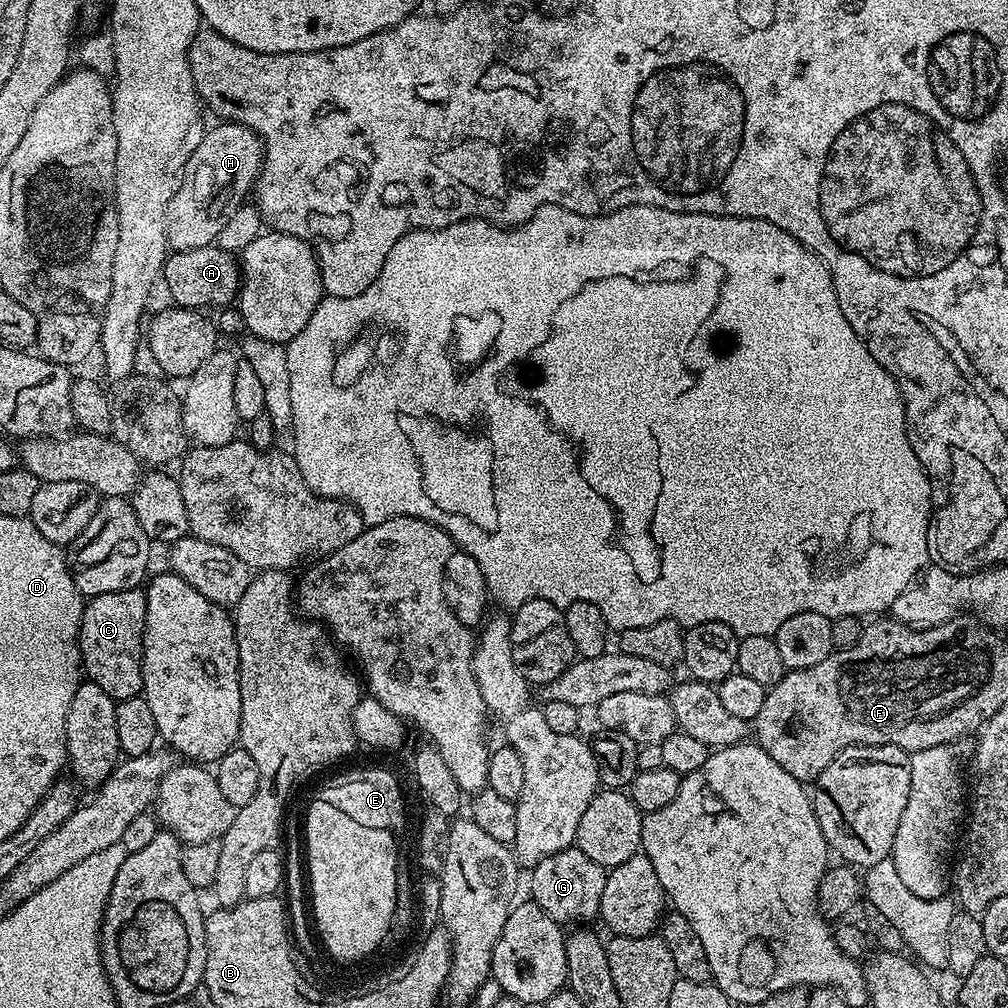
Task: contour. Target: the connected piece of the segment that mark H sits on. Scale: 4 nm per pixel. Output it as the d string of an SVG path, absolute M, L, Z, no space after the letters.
M225 121L217 123L217 125L214 128L209 127L205 131L202 142L198 144L197 149L187 160L184 175L166 208L168 245L171 251L181 252L213 245L219 230L222 230L223 223L230 218L238 205L249 197L260 174L264 161L264 145L260 137L244 124Z

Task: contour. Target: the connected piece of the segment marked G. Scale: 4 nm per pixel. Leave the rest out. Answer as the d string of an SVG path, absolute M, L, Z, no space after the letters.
M575 846L566 850L558 850L558 854L550 854L550 858L542 858L530 869L532 881L528 888L532 891L530 896L531 903L542 906L554 922L562 926L568 926L571 920L580 920L576 922L588 922L584 920L596 920L600 915L602 906L602 890L606 886L607 871L598 866L598 862L586 858L582 850Z

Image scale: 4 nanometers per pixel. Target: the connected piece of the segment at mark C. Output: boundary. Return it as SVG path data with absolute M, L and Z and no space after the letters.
M140 588L98 594L85 603L80 623L80 658L87 679L102 686L114 701L134 698L144 691L140 665L144 663L146 598Z

